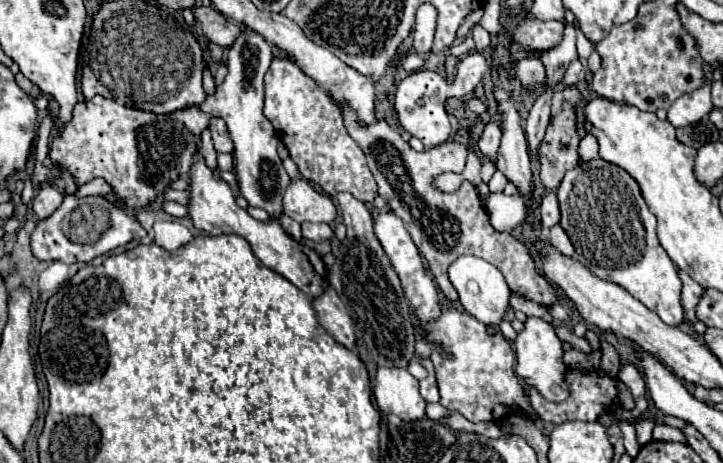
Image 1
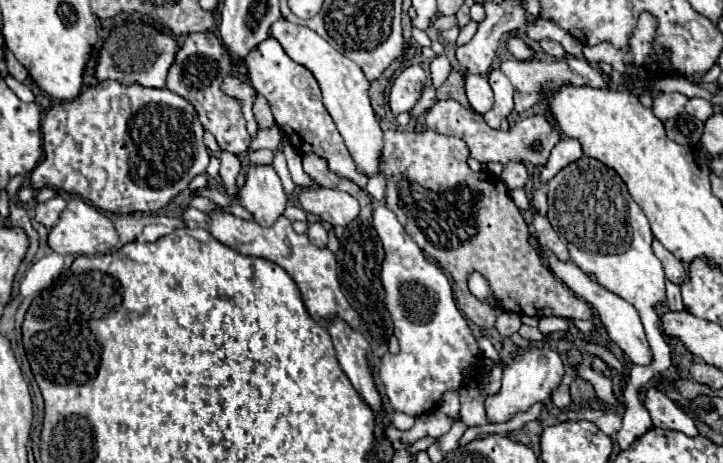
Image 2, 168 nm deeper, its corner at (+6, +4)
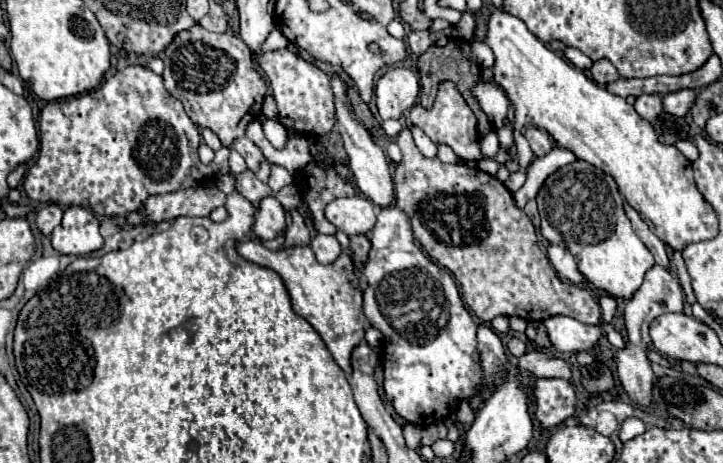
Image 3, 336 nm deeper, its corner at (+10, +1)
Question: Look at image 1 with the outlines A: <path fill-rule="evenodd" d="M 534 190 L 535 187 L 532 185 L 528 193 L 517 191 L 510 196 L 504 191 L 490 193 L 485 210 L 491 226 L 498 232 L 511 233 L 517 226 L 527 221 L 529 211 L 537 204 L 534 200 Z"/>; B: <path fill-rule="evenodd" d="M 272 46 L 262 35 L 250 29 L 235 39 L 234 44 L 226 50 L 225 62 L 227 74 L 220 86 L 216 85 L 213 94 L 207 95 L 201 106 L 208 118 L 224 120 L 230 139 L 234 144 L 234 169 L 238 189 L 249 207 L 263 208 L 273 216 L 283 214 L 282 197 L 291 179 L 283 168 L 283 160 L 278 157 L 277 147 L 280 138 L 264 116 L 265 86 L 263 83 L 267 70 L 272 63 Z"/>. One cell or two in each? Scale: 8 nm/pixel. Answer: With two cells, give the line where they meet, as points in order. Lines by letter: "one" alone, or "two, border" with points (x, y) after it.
A: one
B: one

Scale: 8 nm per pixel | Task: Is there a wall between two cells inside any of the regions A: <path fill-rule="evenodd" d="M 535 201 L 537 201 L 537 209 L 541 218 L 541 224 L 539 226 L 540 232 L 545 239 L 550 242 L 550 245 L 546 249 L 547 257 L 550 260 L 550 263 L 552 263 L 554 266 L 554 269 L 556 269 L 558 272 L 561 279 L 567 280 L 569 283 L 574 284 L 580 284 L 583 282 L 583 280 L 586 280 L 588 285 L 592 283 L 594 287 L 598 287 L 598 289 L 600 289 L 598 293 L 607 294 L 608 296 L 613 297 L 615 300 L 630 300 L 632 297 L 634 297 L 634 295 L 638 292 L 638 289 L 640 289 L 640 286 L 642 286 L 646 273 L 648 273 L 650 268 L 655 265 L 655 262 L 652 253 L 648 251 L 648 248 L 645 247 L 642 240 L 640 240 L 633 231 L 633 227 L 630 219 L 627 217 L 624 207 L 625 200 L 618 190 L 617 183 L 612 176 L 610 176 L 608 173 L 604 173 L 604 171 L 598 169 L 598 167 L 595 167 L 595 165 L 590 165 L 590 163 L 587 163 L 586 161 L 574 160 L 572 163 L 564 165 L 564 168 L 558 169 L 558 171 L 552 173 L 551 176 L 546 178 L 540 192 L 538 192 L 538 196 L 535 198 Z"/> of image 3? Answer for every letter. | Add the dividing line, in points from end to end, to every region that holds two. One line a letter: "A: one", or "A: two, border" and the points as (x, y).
A: two, border (550, 244), (562, 245), (574, 257), (577, 268), (585, 279)

